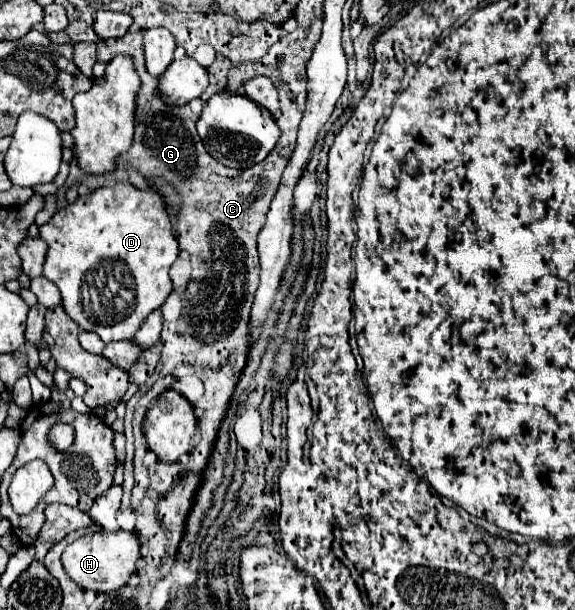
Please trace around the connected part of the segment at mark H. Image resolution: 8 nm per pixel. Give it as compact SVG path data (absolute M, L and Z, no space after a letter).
M130 531L88 533L80 539L74 539L62 553L62 565L64 565L66 575L74 583L78 583L78 587L90 589L96 593L116 591L122 585L126 585L130 575L136 571L138 559L140 559L140 541Z

